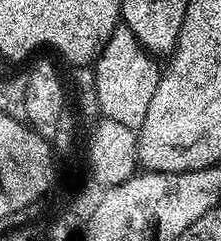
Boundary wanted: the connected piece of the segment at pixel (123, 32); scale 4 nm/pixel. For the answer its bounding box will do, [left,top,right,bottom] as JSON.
[94,27,158,130]

